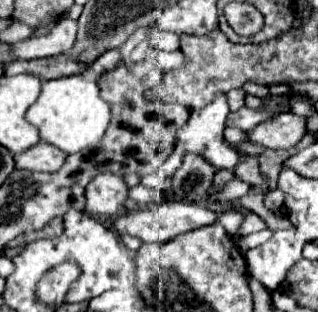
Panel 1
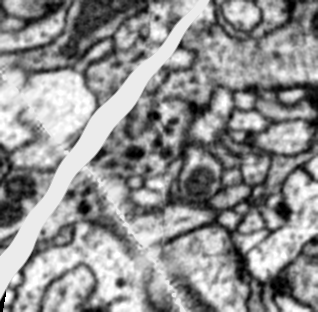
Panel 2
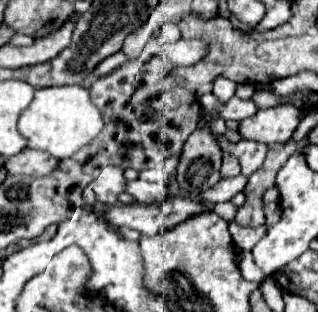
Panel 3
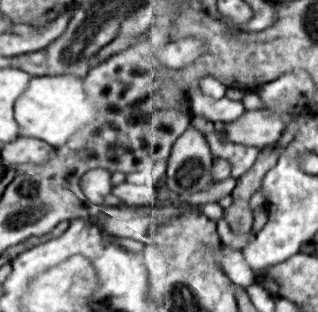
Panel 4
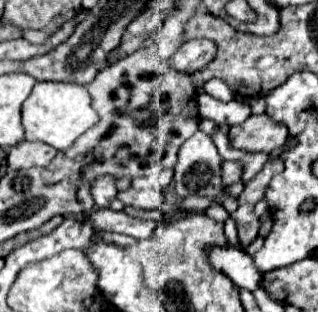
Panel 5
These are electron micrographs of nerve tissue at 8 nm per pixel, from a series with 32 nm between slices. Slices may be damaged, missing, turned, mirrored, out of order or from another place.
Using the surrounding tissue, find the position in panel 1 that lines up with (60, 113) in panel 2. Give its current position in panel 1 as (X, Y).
(72, 122)

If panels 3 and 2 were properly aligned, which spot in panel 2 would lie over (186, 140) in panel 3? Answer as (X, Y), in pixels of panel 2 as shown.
(186, 147)

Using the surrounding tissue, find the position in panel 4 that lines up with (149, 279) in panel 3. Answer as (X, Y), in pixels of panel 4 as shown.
(152, 291)

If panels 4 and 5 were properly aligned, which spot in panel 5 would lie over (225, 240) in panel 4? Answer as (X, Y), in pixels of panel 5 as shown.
(232, 245)

